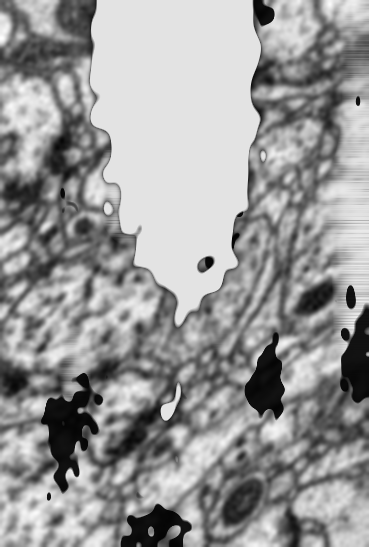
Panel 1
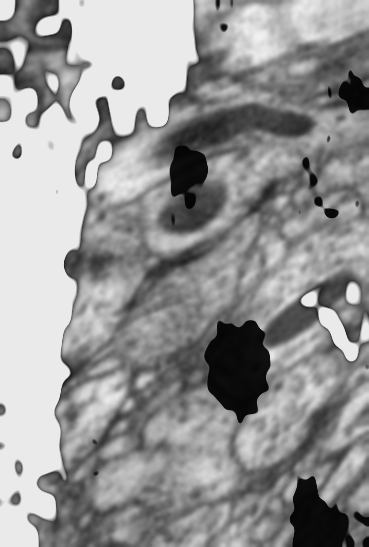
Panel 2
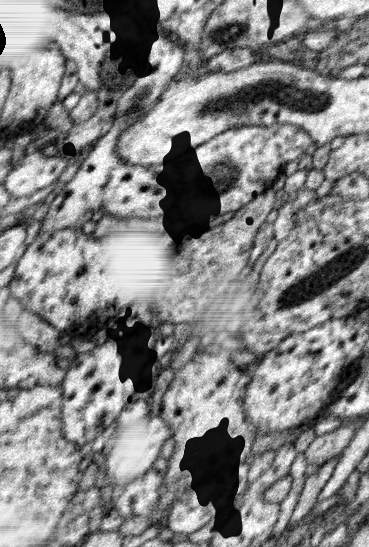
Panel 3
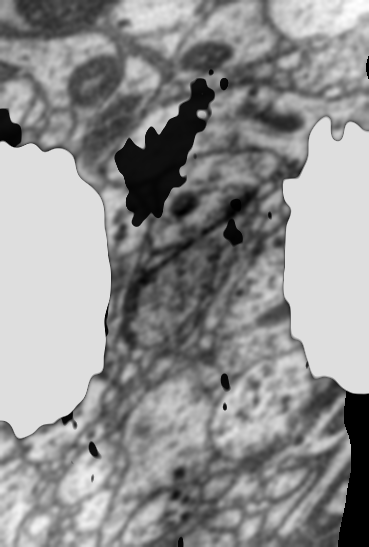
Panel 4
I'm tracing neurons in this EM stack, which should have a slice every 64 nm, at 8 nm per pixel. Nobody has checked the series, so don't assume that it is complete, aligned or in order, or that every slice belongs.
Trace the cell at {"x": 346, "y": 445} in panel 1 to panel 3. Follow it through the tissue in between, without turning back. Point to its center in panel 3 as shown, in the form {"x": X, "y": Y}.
{"x": 323, "y": 449}

